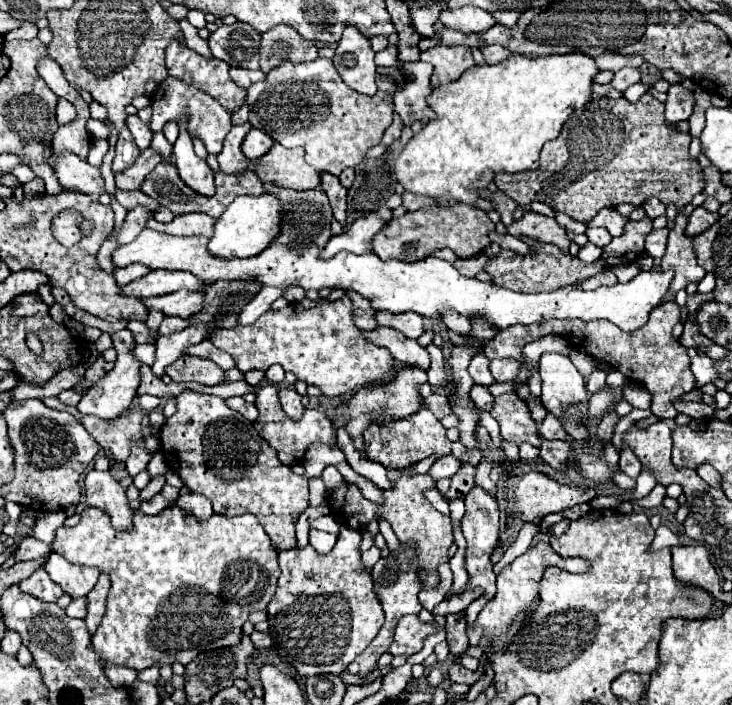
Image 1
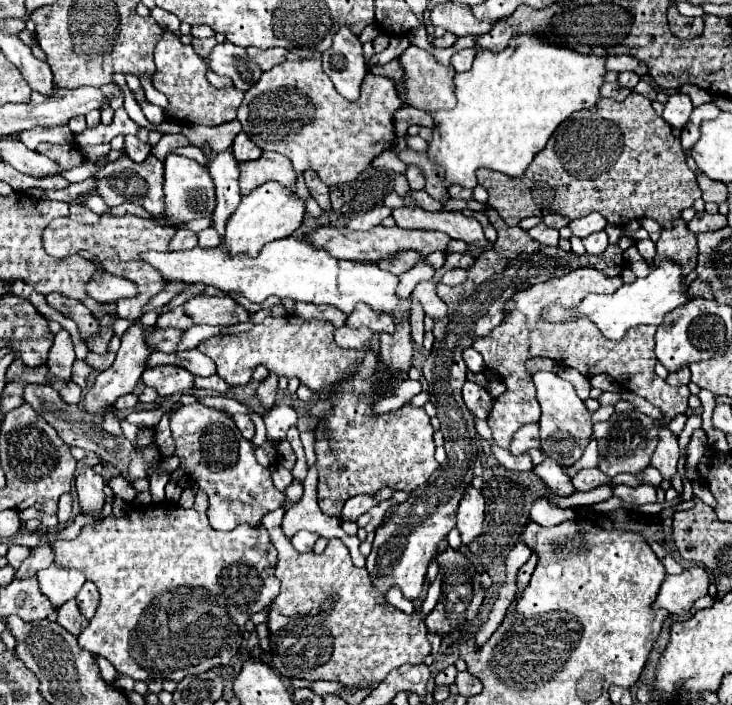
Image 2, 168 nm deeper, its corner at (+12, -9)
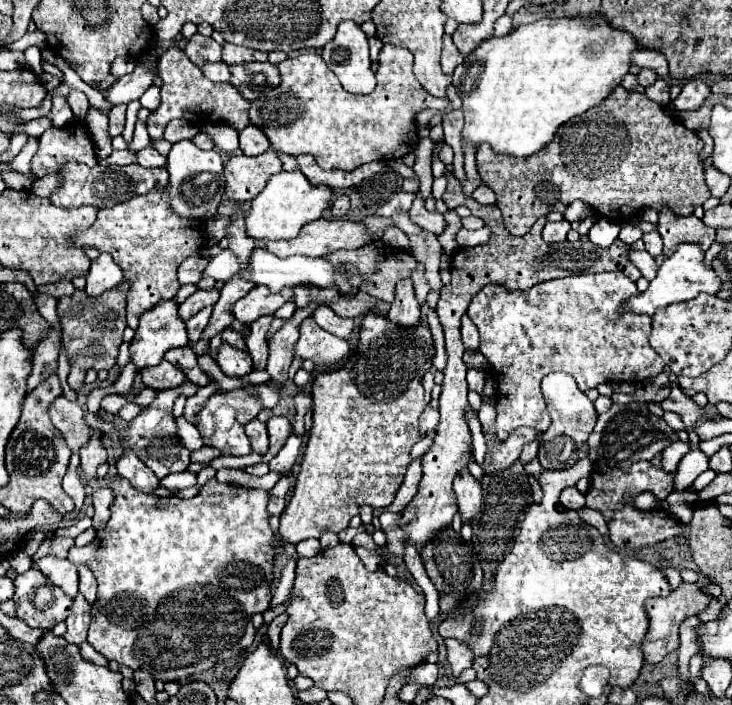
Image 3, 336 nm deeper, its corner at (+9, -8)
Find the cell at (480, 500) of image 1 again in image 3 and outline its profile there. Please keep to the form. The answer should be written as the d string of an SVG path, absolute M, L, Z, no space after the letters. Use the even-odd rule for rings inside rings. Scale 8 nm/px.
M469 470L459 472L455 478L455 494L459 500L459 514L463 522L471 522L479 512L483 504L481 484L469 474Z

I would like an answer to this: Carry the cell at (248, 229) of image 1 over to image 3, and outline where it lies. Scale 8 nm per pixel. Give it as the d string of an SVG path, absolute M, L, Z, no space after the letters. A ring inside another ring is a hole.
M301 172L273 174L267 186L251 200L251 210L245 214L245 232L253 240L289 240L295 238L307 222L323 216L331 198L331 188L311 186Z

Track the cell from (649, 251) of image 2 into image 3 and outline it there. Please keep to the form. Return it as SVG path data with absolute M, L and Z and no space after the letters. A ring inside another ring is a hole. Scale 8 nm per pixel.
M659 232L643 234L643 242L645 242L645 250L647 250L653 258L657 258L657 256L661 254L663 244L661 244L661 236L659 236Z

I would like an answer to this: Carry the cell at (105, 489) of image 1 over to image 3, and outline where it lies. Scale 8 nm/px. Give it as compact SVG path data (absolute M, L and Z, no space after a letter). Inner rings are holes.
M95 430L95 436L91 436L91 442L87 444L87 448L81 448L81 472L87 484L97 480L97 468L107 460L107 452L99 440L101 436L103 434Z

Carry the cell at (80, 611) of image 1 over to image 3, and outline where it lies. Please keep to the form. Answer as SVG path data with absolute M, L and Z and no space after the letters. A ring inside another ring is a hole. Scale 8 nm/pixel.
M81 594L75 596L73 612L67 616L65 624L67 624L65 640L71 644L77 644L77 646L83 644L87 638L89 624L91 624L91 604L87 604L87 600L83 600Z

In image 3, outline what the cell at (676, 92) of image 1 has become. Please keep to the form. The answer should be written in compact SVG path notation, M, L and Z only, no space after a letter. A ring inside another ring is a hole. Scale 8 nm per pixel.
M689 80L683 86L683 90L677 96L677 100L673 100L673 104L675 104L675 108L679 112L691 112L691 110L697 110L705 102L705 98L709 94L711 94L711 90L709 90L709 86L705 82L701 82L701 80Z

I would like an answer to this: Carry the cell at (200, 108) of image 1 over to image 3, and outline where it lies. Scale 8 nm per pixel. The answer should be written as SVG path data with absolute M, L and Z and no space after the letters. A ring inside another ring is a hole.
M119 104L119 106L113 106L111 112L109 112L109 128L107 128L107 134L109 138L115 138L123 132L123 126L125 126L125 104Z

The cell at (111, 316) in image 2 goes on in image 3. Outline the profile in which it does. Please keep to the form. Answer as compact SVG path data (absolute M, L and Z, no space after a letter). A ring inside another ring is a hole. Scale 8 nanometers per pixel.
M127 280L113 290L103 292L97 298L87 296L83 290L75 290L73 296L65 296L57 300L57 312L61 320L61 340L65 344L69 362L71 362L71 372L69 372L69 386L79 392L83 388L85 372L89 368L99 370L99 356L101 356L101 370L111 370L117 360L117 352L121 346L121 336L123 330L127 328L125 322L125 296L127 296L129 284Z

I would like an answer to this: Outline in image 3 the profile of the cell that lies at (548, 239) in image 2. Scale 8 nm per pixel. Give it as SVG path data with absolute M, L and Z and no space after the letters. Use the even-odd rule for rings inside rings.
M561 220L561 222L547 222L543 228L543 240L547 244L555 244L555 242L563 242L567 238L567 232L571 230L571 224Z

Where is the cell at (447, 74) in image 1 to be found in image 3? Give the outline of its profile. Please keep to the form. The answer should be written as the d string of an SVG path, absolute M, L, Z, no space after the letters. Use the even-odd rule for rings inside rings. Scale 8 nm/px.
M385 44L379 52L379 70L377 70L377 88L367 96L349 94L341 88L337 76L327 68L315 52L305 52L295 58L287 58L277 64L281 72L281 84L271 90L269 96L251 100L249 120L269 138L271 148L289 156L315 156L315 162L325 170L345 170L351 172L357 166L373 160L393 160L403 158L413 150L413 142L417 144L415 130L415 114L425 108L447 108L451 104L449 98L435 98L417 82L413 74L413 56L407 48Z

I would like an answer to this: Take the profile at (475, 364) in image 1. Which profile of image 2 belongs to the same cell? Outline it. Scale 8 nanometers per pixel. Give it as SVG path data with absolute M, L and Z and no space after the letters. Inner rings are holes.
M466 347L466 349L464 349L464 353L462 353L462 357L464 357L464 363L466 363L466 367L468 367L470 371L474 371L474 373L480 373L480 371L484 369L482 355L480 355L478 351L474 351L472 347Z

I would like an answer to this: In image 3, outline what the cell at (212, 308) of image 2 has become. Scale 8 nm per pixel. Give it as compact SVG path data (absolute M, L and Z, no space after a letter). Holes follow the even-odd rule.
M253 288L233 304L233 316L243 324L251 324L263 314L273 314L291 298L293 298L291 288L289 290L283 288L283 292L277 294L269 292L267 288Z

